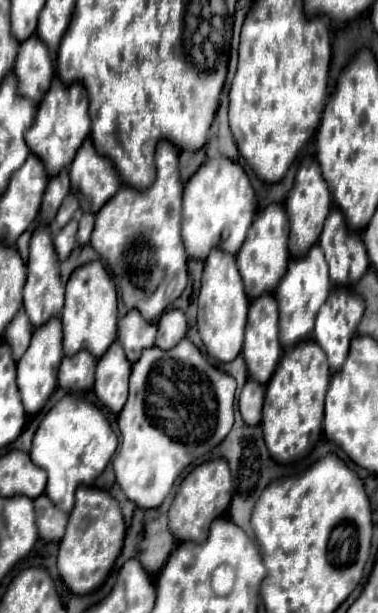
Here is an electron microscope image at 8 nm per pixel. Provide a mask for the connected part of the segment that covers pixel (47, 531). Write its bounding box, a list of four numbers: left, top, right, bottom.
[34,495,68,541]

